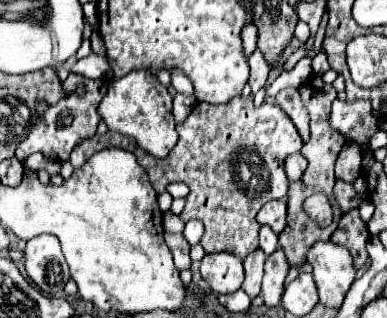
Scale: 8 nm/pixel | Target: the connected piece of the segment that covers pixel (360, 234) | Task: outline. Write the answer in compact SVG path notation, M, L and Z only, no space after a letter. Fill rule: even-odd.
M352 210L352 212L344 214L340 218L340 224L338 224L336 232L332 234L332 240L336 244L346 246L350 250L350 254L354 256L356 268L362 268L368 260L368 254L366 254L368 238L370 238L370 234L366 230L366 224L360 220L358 210Z

